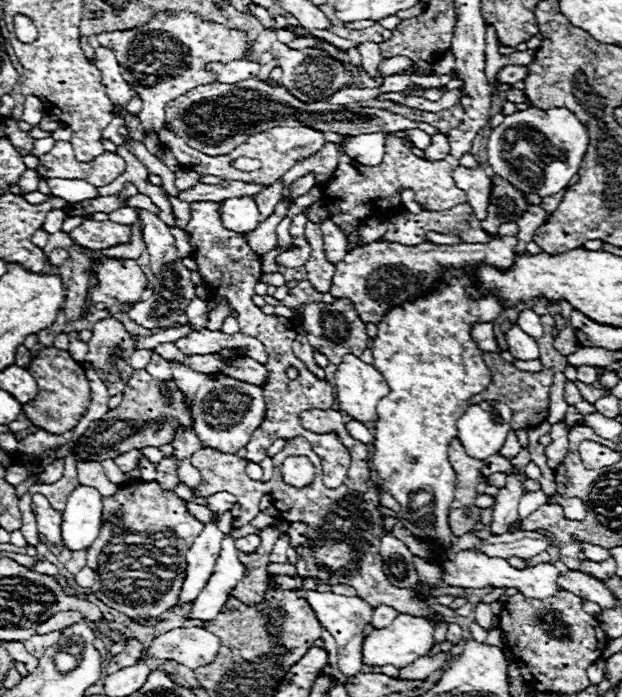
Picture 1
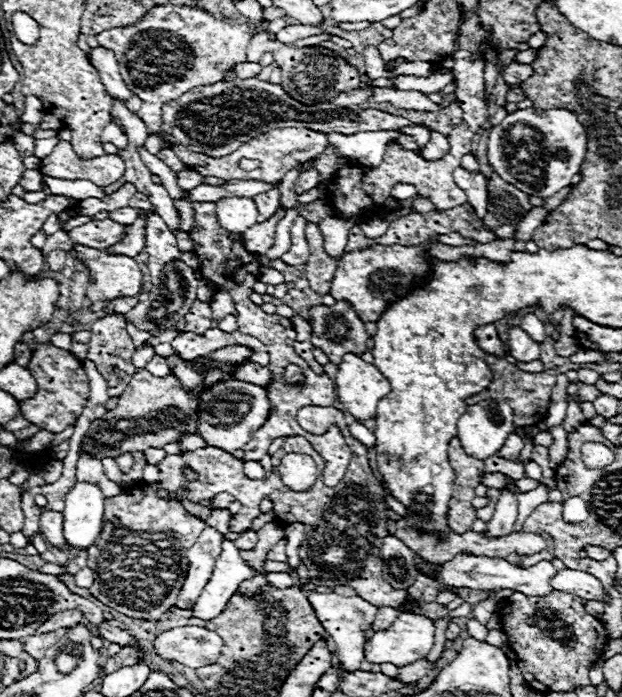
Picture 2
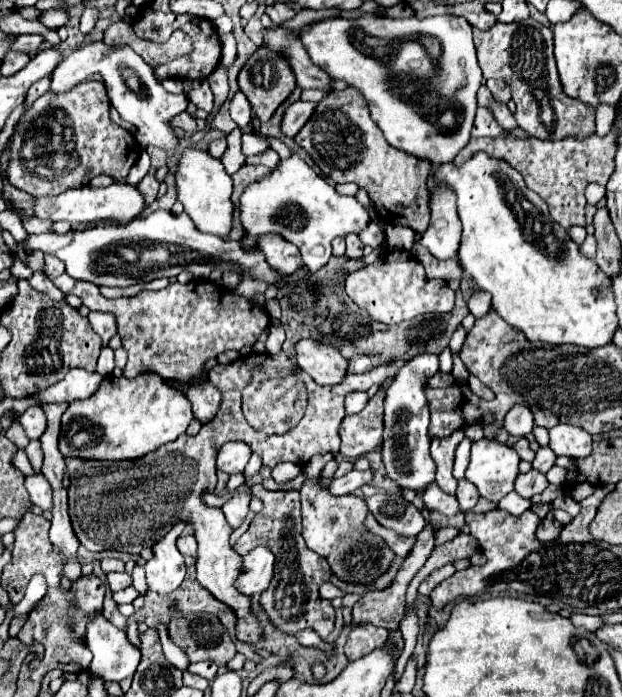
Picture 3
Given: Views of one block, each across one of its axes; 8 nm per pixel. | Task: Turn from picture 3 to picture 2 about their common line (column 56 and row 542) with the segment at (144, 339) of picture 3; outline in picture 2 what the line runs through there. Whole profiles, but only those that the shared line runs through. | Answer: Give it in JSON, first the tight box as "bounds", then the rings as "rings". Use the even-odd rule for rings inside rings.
{"bounds":[268,538,286,562],"rings":[[[282,538],[282,540],[268,552],[268,560],[286,562],[286,538]]]}

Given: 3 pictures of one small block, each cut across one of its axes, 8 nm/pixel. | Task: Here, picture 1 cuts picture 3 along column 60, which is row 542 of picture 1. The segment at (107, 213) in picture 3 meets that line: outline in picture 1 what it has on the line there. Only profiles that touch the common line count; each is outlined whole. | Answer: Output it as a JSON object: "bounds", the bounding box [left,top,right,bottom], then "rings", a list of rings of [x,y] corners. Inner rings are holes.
{"bounds":[178,522,224,604],"rings":[[[210,522],[204,526],[200,536],[194,540],[194,544],[184,552],[188,566],[186,566],[186,580],[178,604],[192,602],[202,592],[208,578],[212,576],[216,558],[220,554],[222,538],[224,534],[218,530],[218,524]]]}

